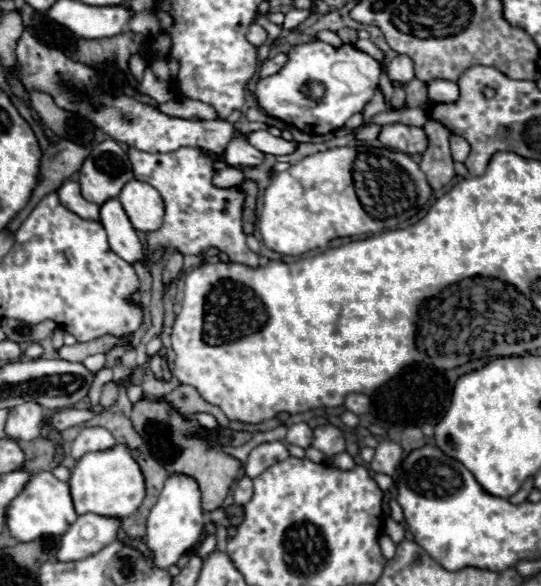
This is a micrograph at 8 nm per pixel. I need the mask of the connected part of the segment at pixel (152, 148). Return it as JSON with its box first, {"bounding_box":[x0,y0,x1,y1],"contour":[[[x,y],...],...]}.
{"bounding_box":[16,31,238,157],"contour":[[[28,31],[22,33],[18,47],[18,65],[16,75],[24,83],[24,87],[40,89],[54,97],[56,105],[70,113],[78,113],[86,119],[90,119],[96,127],[100,127],[104,133],[108,133],[114,141],[126,143],[130,147],[136,147],[146,153],[170,153],[180,147],[200,147],[208,153],[214,153],[222,157],[226,153],[228,143],[238,135],[236,127],[228,121],[188,121],[188,119],[176,119],[160,113],[158,109],[140,103],[134,97],[116,97],[98,87],[98,77],[94,69],[88,69],[82,63],[76,63],[68,59],[62,51],[46,47],[38,43]]]}

